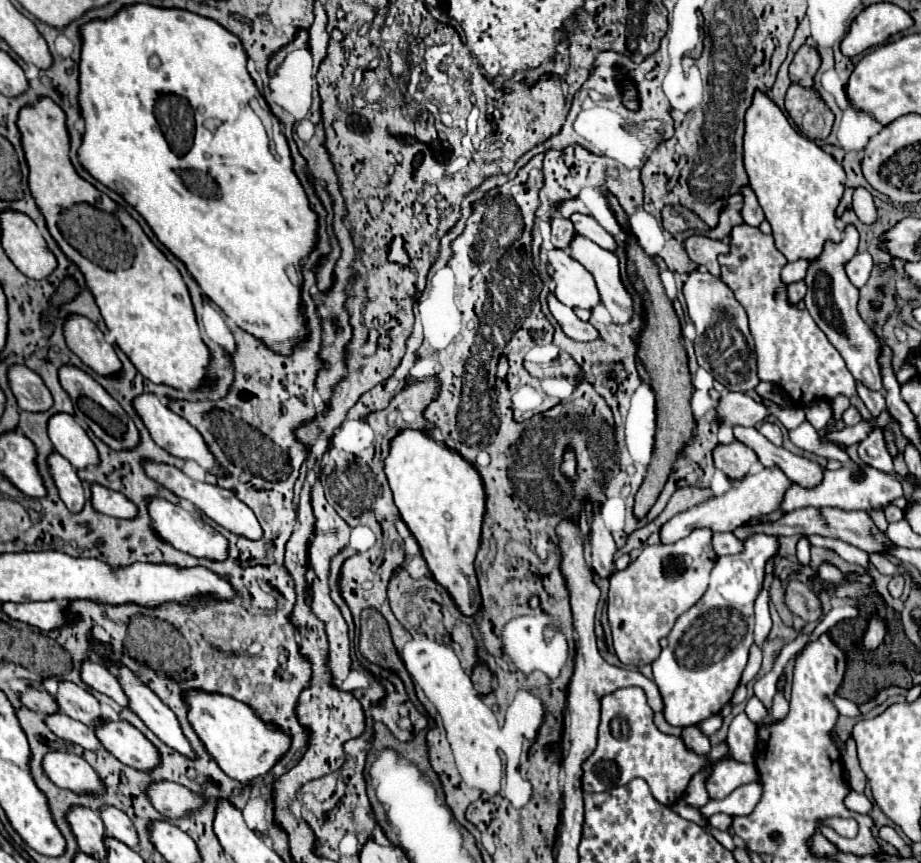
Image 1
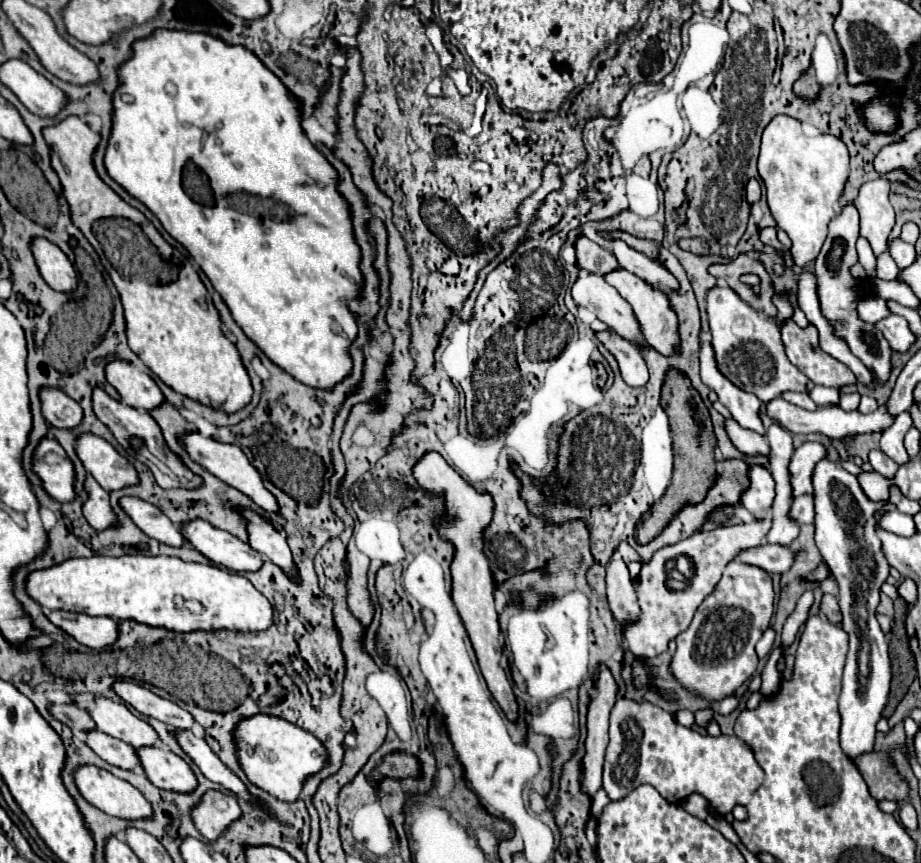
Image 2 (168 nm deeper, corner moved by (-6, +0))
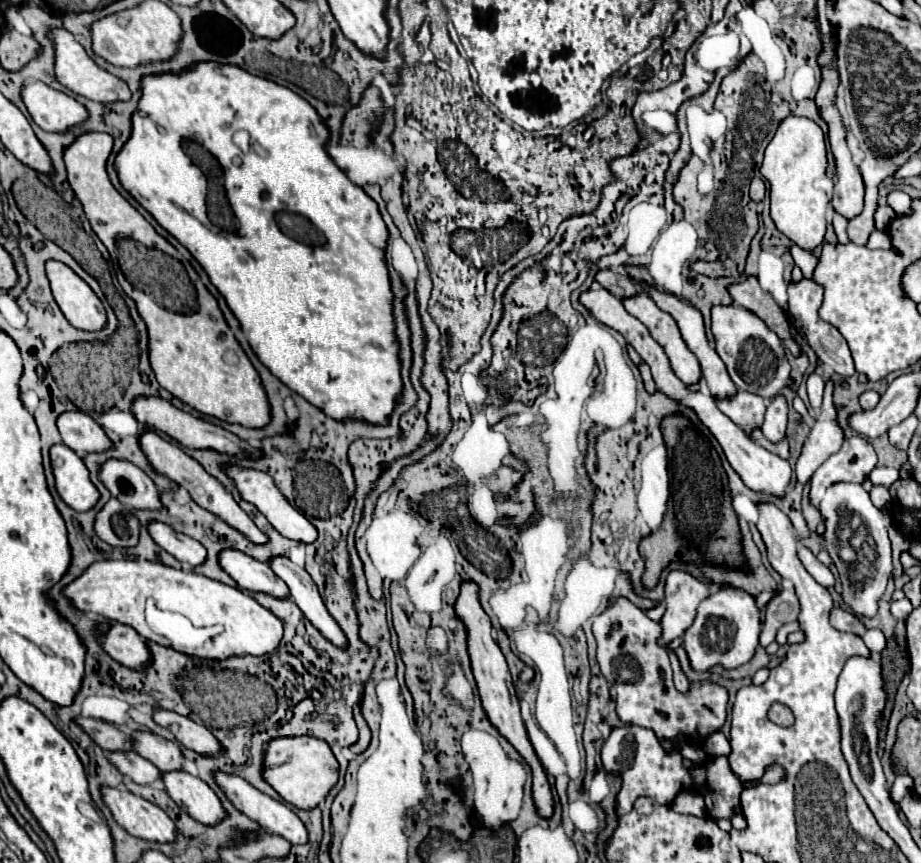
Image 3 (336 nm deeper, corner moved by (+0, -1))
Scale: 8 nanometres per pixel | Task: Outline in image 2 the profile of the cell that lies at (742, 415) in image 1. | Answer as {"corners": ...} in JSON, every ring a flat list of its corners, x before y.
{"corners":[[776,398,776,400,770,400,766,404,766,414,778,422,780,426,784,426,786,430,790,432,800,432,800,434,810,434,810,432,820,432,820,434,826,434,826,436,832,436,832,438,844,438,848,434,870,434,870,432,882,432,886,430,894,418,886,412,886,406,880,406,876,412,872,414,860,414,860,412,844,412,840,406,820,406,818,410,814,412,808,412,808,410,802,410,782,398]]}

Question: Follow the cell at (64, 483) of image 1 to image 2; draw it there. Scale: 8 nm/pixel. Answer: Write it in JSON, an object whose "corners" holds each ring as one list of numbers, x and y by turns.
{"corners":[[86,474,84,480,84,490,88,494,84,506,82,506,82,514,86,518,86,522,94,528,94,530,104,530,108,526,114,524,114,512,110,508,110,500,108,500,108,492,104,488,100,488,100,484,96,484,96,480]]}

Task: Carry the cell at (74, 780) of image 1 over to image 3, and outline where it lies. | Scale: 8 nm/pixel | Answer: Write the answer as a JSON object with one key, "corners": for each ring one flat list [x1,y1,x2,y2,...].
{"corners":[[112,787,104,789,104,799,114,819,134,837,150,843,174,843,178,833,174,821,154,803,144,797,132,795,130,791,118,791]]}

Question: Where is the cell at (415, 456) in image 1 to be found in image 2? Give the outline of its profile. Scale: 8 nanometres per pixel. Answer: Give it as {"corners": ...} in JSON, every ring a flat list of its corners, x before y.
{"corners":[[426,452,416,464,412,466,412,476,416,478,418,486,440,498,444,502,444,512,434,520,434,526,444,542,450,542,454,546,454,556,450,562,452,572,452,602,458,610,458,616,462,618,468,636,472,640,480,672,488,684,488,690,492,692,494,700,500,704,508,720,516,720,518,704,516,696,512,692,512,686,500,668,502,658,502,644,500,644,500,628,498,628,498,612,494,608,494,582,492,572,488,566,488,558,484,554,484,532,492,520,494,514,494,502,488,492,478,492,472,484,468,484,438,452]]}

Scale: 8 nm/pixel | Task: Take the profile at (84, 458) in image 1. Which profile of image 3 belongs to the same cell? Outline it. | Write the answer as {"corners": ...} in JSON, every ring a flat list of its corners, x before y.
{"corners":[[106,461,100,469,100,479,108,487,112,497,122,501,130,509,160,511,164,507,154,481,142,469,128,461]]}

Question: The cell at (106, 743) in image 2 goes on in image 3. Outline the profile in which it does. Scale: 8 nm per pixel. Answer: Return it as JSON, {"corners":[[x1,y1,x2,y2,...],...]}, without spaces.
{"corners":[[110,753,110,761,118,767,118,771,130,779,134,779,140,785,152,785,156,781,162,781,162,771,150,763,148,759,140,757,138,753]]}

